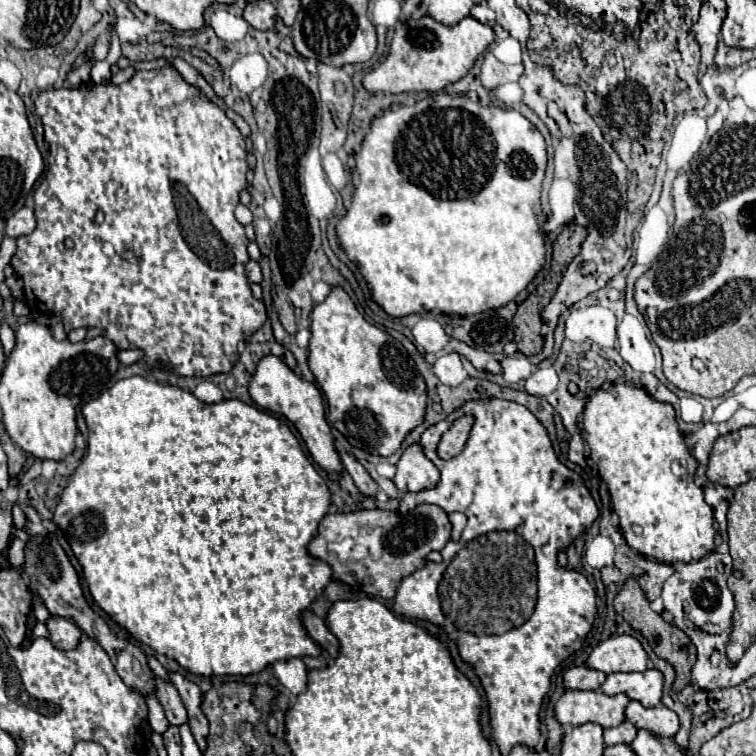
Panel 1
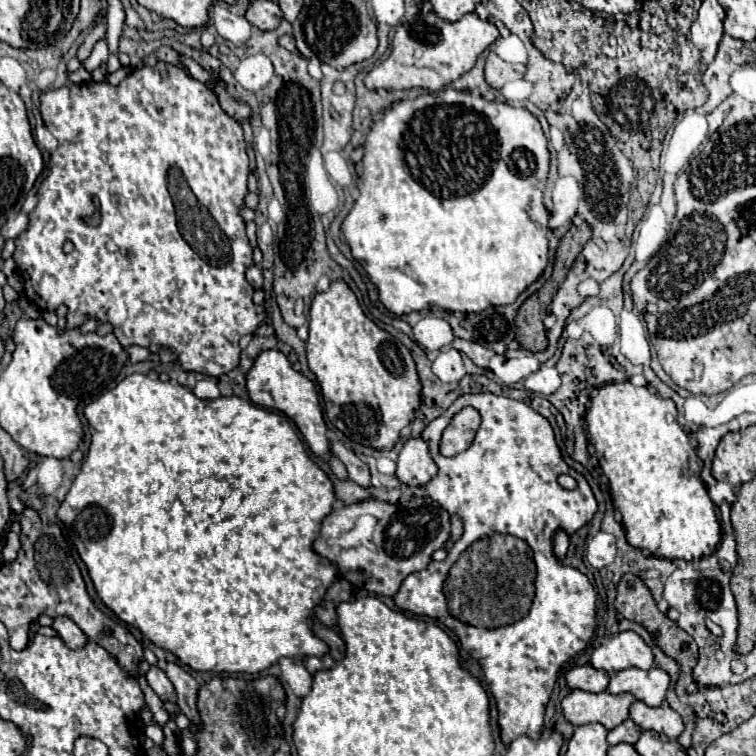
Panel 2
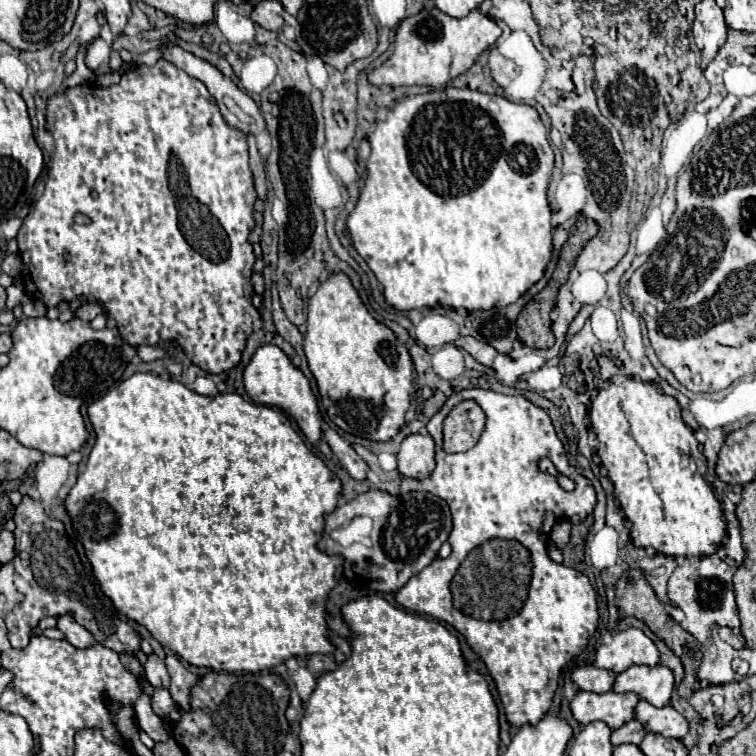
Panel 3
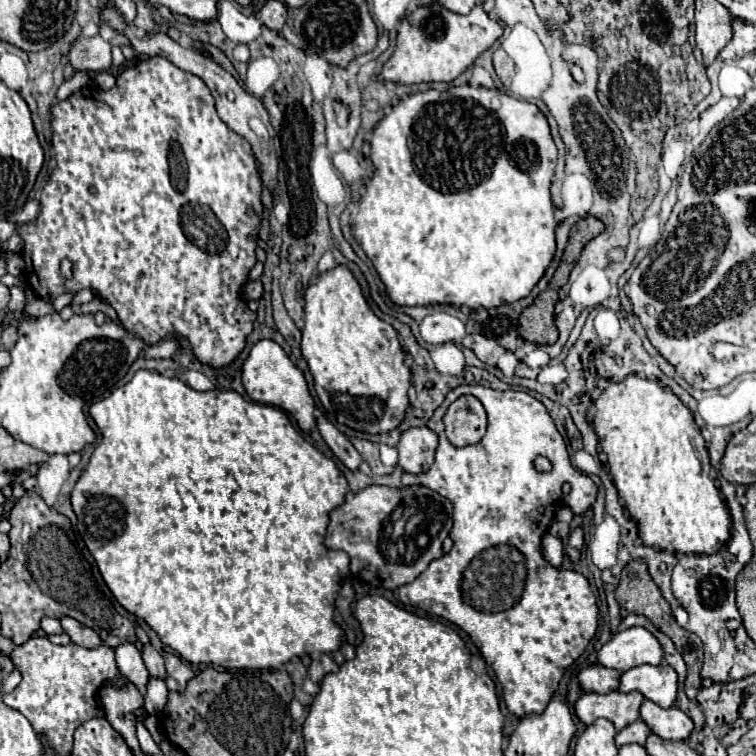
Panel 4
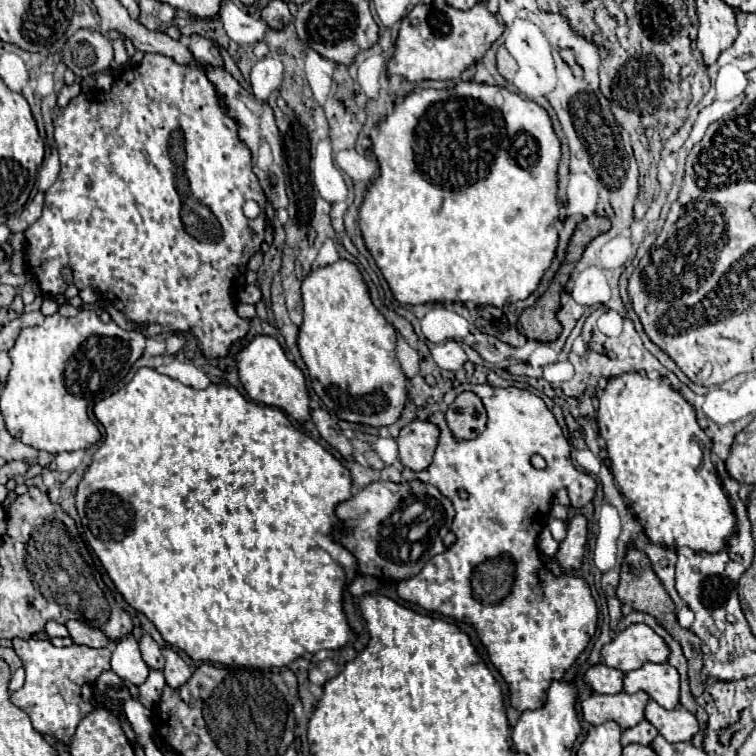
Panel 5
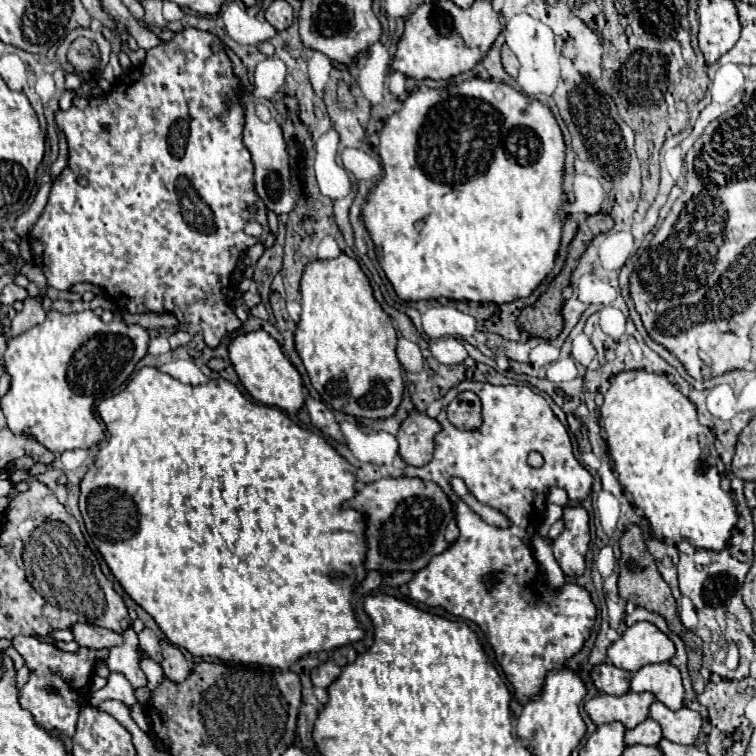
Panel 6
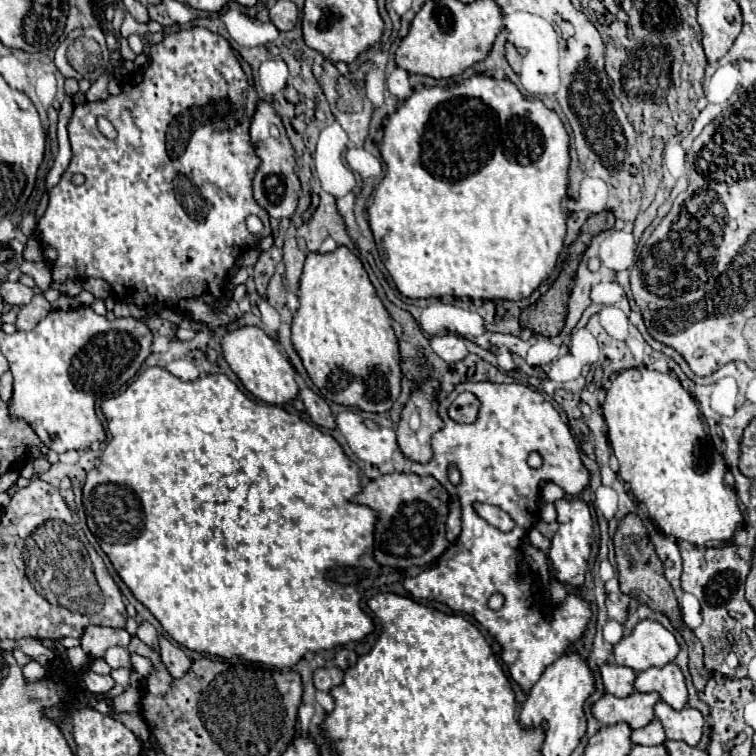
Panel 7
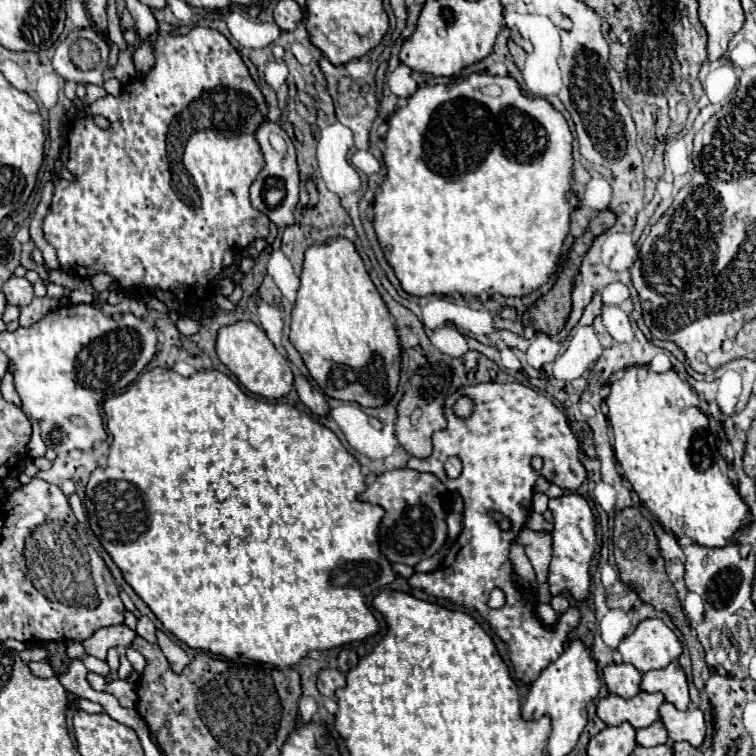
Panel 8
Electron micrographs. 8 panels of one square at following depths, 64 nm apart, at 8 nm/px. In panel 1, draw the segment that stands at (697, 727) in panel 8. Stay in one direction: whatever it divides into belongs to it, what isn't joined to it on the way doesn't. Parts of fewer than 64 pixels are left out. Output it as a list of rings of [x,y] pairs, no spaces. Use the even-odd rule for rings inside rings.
[[[630,700],[624,710],[624,716],[636,728],[646,728],[646,730],[654,732],[656,736],[672,738],[680,728],[676,712],[672,712],[664,704],[656,704],[654,708],[644,708],[640,702]]]

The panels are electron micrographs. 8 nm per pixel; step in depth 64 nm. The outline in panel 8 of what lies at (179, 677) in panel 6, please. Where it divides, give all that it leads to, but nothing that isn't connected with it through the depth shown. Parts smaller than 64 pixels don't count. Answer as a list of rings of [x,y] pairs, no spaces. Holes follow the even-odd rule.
[[[158,630],[156,636],[158,636],[158,646],[160,646],[160,650],[164,652],[164,656],[168,658],[170,668],[172,668],[176,674],[180,674],[180,672],[190,664],[188,654],[182,650],[182,646],[178,646],[176,642],[172,642],[164,632]]]

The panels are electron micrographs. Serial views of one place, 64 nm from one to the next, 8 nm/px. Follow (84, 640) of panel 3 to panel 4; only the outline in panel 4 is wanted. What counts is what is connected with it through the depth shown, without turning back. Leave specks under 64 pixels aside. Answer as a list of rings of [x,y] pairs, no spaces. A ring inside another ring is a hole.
[[[62,616],[62,618],[60,618],[60,624],[62,624],[64,632],[70,636],[70,640],[72,640],[74,644],[78,644],[78,646],[98,648],[98,646],[102,644],[102,642],[100,642],[100,636],[98,636],[92,628],[80,624],[78,620],[74,620],[74,618],[70,618],[70,616]]]

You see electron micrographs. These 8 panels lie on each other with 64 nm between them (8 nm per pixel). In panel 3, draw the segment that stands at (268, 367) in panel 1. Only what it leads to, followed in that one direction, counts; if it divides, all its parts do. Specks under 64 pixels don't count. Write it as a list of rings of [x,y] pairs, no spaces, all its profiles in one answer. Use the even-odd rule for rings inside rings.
[[[266,344],[256,350],[256,354],[252,356],[250,364],[244,370],[244,386],[246,386],[248,396],[256,404],[276,406],[282,412],[286,412],[288,416],[292,416],[296,420],[298,428],[302,430],[302,434],[308,438],[308,442],[314,444],[314,448],[318,448],[318,444],[322,440],[322,420],[320,420],[318,400],[310,388],[308,378],[288,360],[288,356],[278,346]]]

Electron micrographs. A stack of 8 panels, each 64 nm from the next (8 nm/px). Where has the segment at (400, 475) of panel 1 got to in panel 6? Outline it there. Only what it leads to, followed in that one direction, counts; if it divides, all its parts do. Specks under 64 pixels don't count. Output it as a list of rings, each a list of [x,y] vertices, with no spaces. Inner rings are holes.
[[[414,412],[402,422],[396,434],[400,444],[398,454],[410,466],[418,466],[418,468],[426,466],[432,460],[434,438],[438,432],[440,432],[440,424],[436,420],[428,418],[426,414]]]

